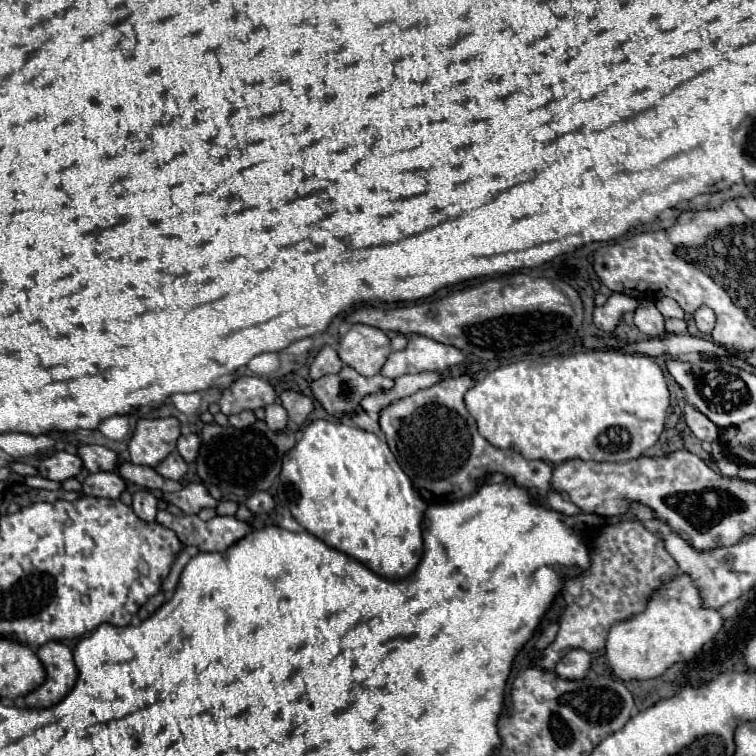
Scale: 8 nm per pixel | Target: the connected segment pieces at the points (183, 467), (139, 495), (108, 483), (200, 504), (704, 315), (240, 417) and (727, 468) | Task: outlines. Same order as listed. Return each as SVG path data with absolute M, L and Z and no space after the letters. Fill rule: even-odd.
M172 452L164 462L160 462L156 466L156 472L170 480L180 480L186 474L186 470L188 470L188 464L184 462L184 458L178 452Z
M140 490L140 492L134 492L132 494L132 508L134 512L142 518L142 520L148 520L148 522L154 522L156 520L156 512L158 512L158 498L148 492L148 490Z
M96 472L84 480L82 492L86 496L96 498L110 498L118 500L120 494L126 490L126 480L118 472Z
M188 484L180 492L164 494L164 500L178 506L184 514L198 514L202 508L214 508L218 504L204 484Z
M702 306L694 312L694 322L702 334L712 334L716 324L716 314L708 306Z
M244 410L244 412L236 414L236 416L228 416L228 420L230 420L230 424L234 428L248 428L248 426L252 426L256 422L256 416L254 416L254 412Z
M720 458L716 466L718 466L718 470L720 470L722 476L728 476L728 478L736 478L738 476L738 464L730 462L728 458Z

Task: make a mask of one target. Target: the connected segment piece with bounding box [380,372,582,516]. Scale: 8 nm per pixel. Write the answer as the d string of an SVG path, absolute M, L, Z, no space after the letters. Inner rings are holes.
M462 372L452 374L430 388L418 390L416 394L392 402L380 412L380 428L386 434L388 446L398 458L404 472L412 478L420 496L428 504L448 504L472 496L480 484L484 484L492 474L502 474L520 488L538 490L546 496L550 510L564 516L578 516L582 510L576 504L564 502L560 494L550 490L552 468L542 460L526 460L518 452L498 450L488 444L476 430L476 422L466 410L464 394L476 384L476 380Z

